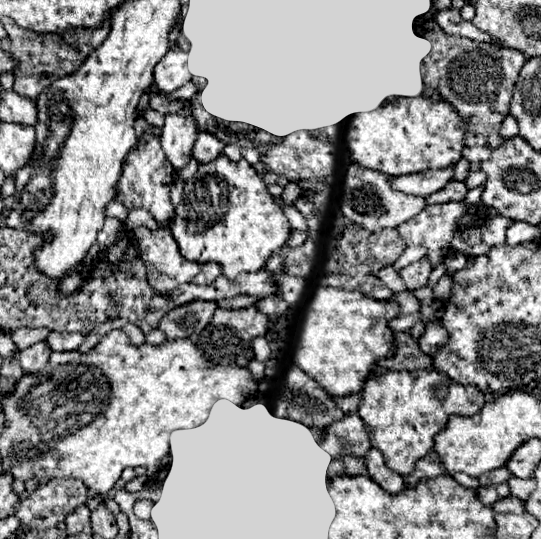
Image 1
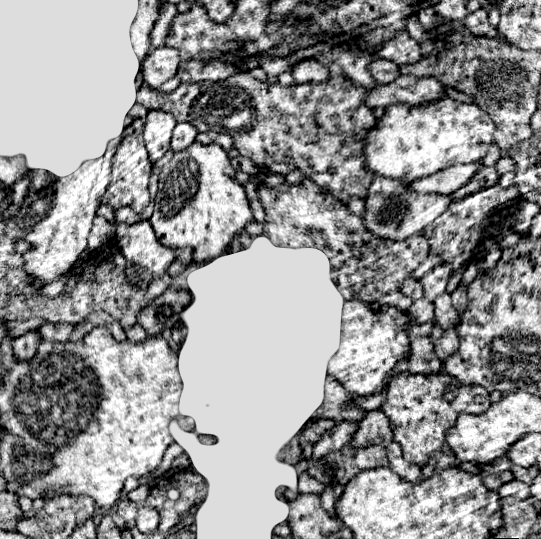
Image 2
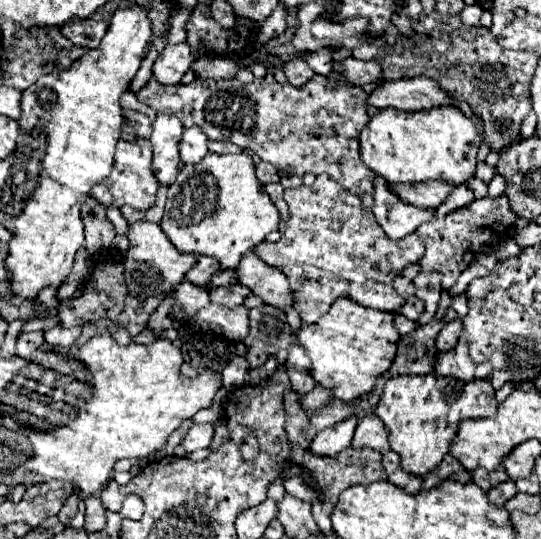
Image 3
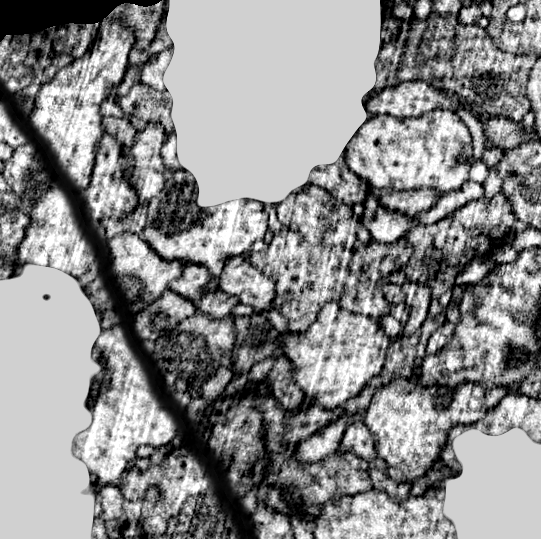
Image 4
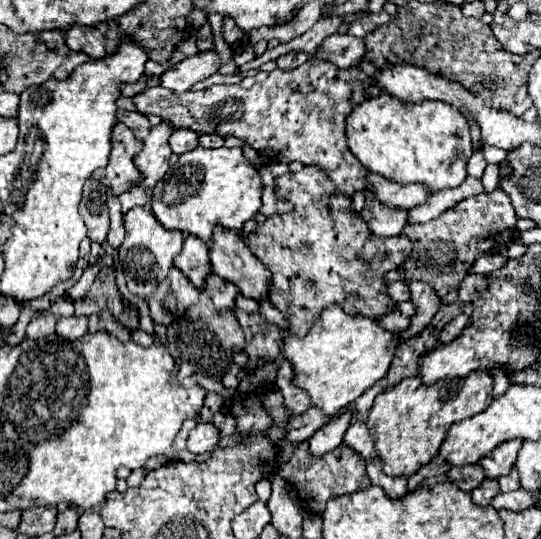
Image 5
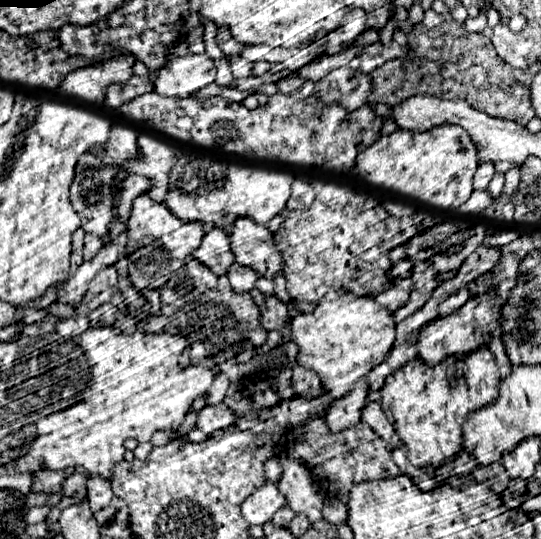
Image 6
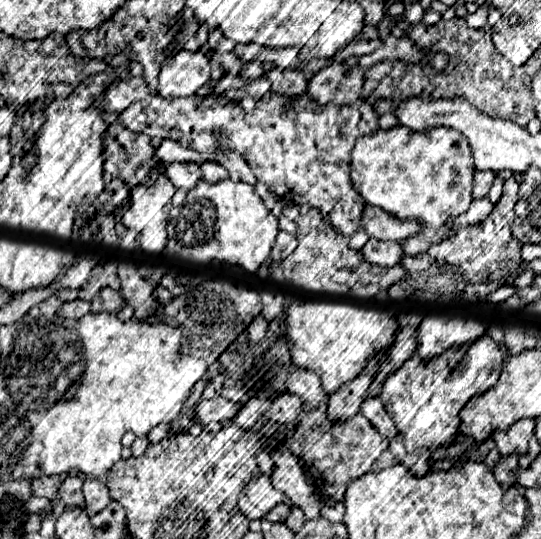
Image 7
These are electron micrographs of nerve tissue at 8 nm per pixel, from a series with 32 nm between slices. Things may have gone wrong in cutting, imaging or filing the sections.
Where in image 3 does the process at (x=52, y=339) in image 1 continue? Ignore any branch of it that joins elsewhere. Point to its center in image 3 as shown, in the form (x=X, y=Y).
(x=56, y=337)

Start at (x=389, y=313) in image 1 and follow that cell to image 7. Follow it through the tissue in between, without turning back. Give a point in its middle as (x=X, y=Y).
(x=340, y=334)

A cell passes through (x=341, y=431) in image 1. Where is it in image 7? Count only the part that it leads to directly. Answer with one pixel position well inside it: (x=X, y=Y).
(x=373, y=408)

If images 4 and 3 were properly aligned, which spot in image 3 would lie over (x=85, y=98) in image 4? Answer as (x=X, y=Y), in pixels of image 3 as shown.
(x=102, y=88)

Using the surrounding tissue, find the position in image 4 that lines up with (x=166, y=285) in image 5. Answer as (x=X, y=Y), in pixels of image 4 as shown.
(x=158, y=305)

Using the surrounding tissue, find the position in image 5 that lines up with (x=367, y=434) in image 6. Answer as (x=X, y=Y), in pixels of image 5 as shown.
(x=348, y=451)

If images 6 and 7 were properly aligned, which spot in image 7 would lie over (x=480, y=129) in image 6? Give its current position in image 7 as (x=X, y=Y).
(x=479, y=133)

